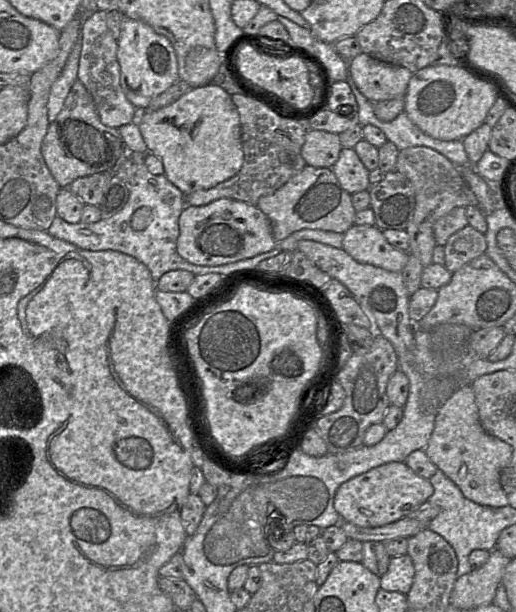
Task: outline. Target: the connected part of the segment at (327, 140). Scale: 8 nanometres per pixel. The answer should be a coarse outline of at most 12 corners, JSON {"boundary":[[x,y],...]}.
{"boundary":[[308,129],[306,165],[332,168],[342,148],[338,134]]}

